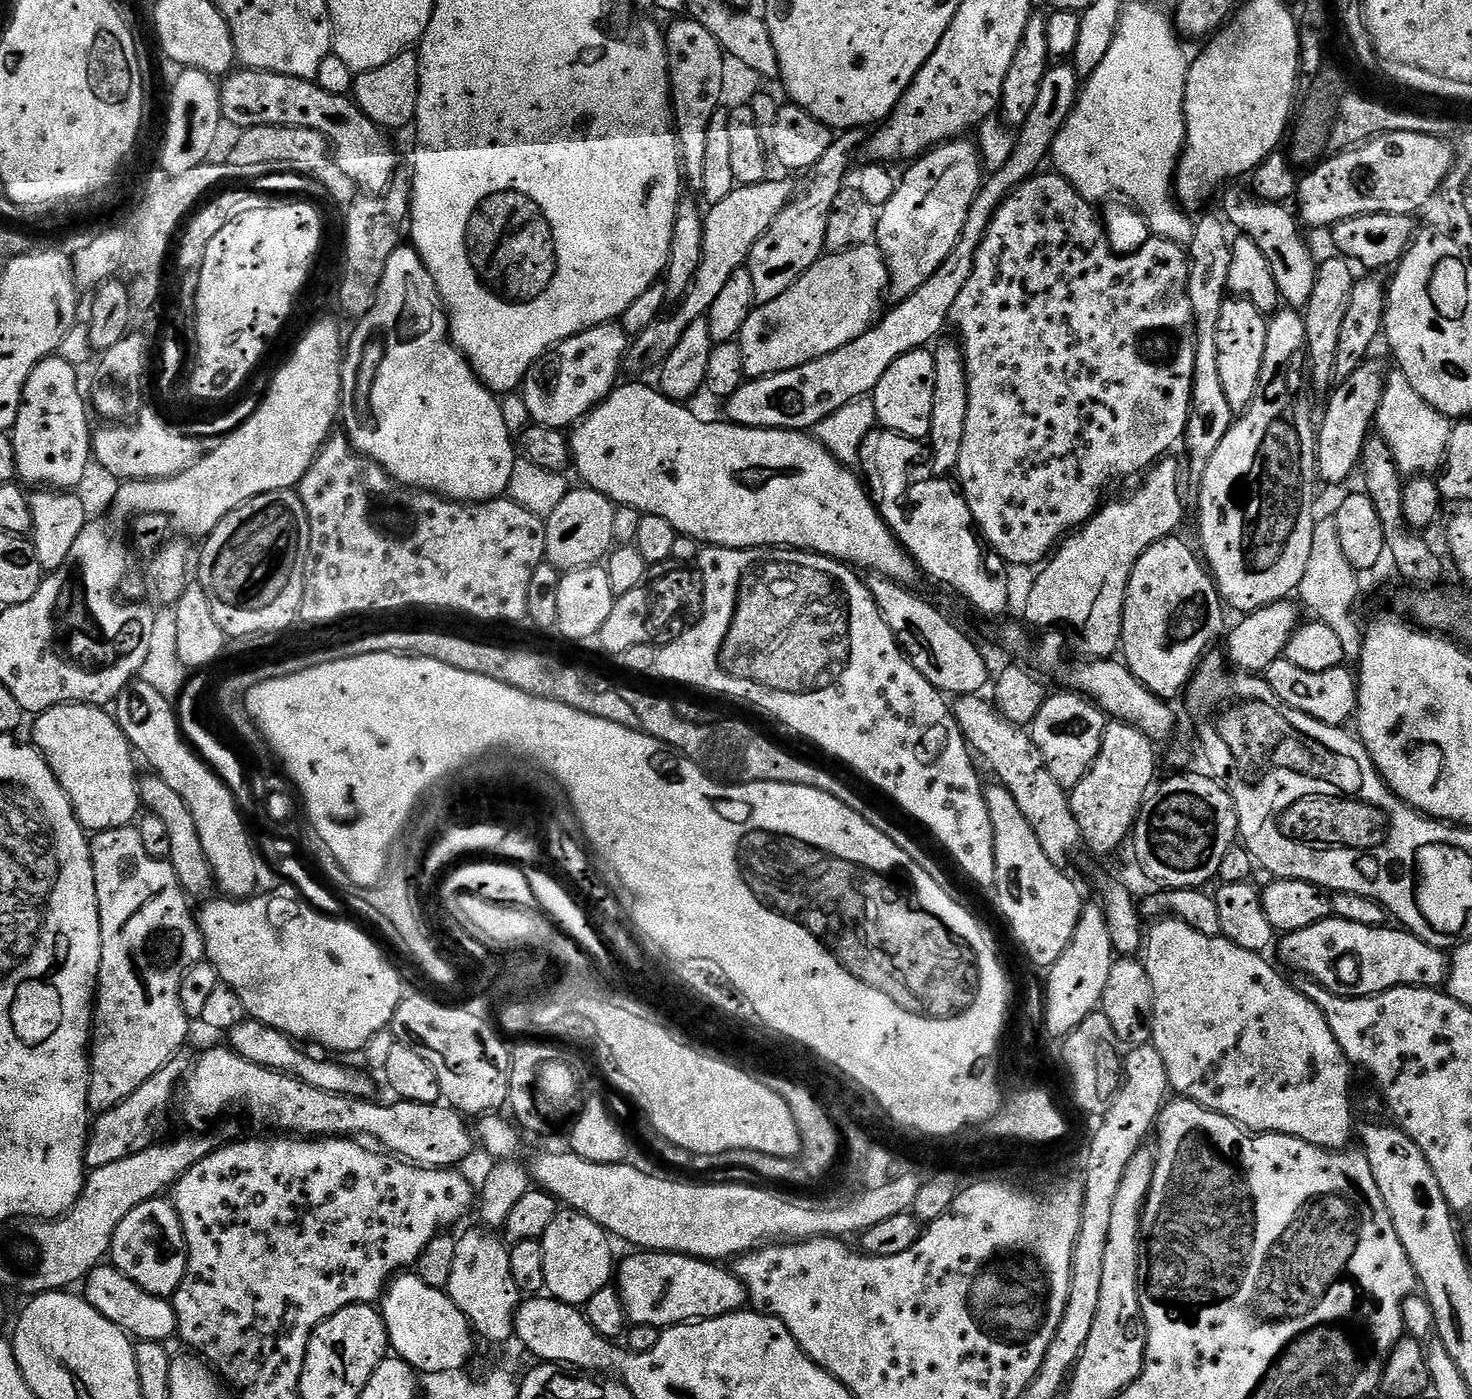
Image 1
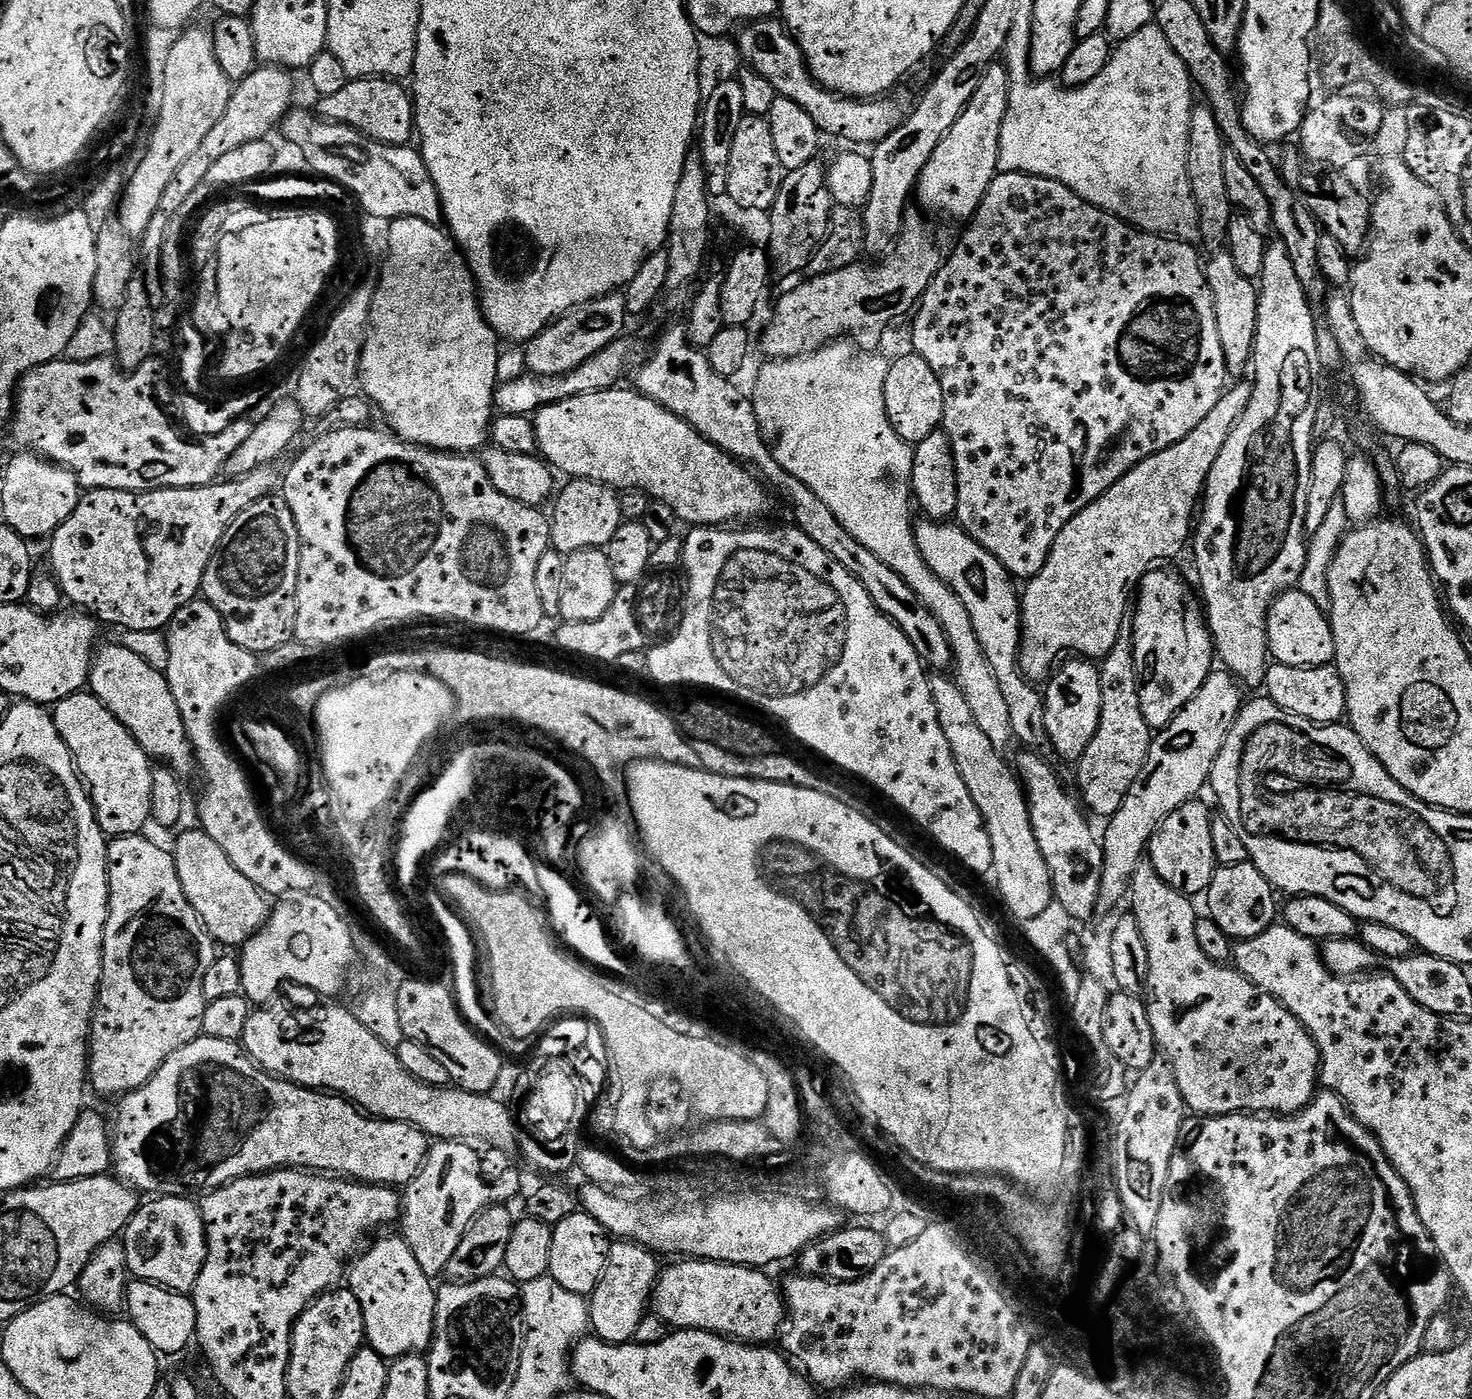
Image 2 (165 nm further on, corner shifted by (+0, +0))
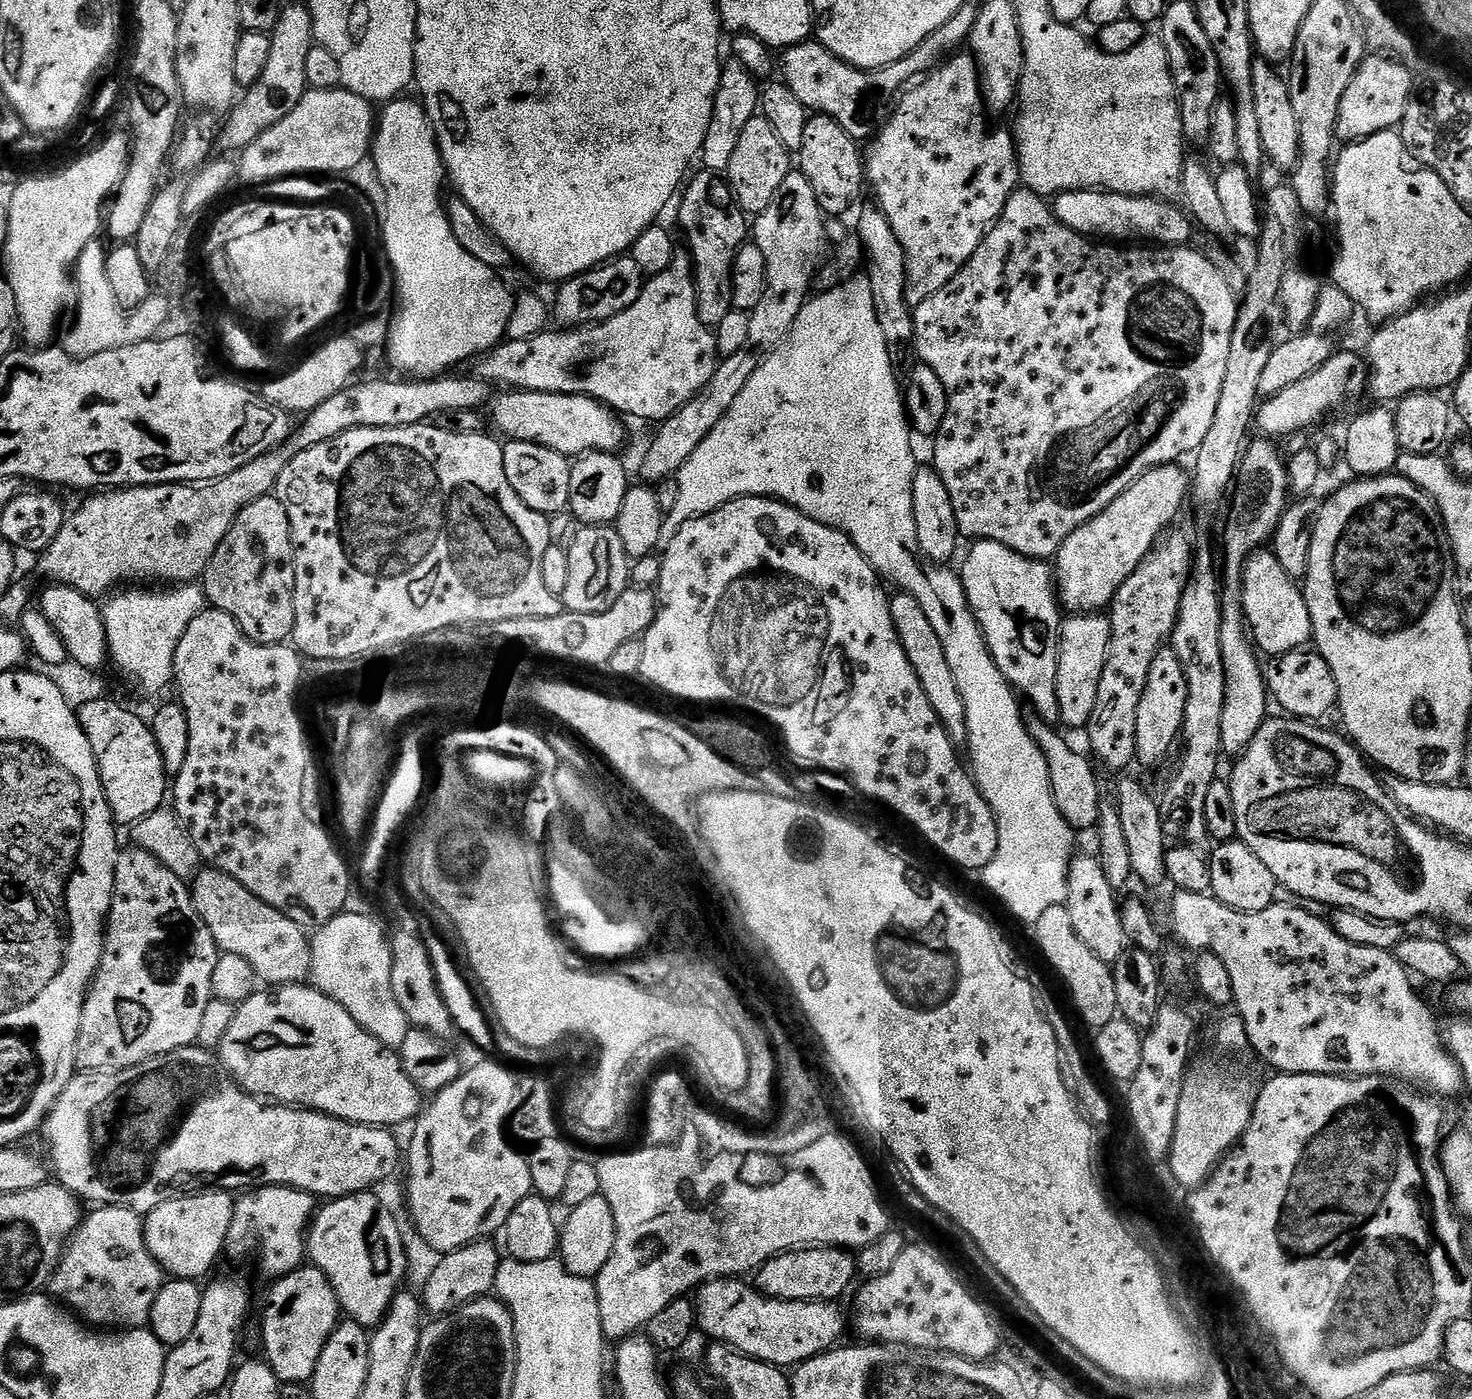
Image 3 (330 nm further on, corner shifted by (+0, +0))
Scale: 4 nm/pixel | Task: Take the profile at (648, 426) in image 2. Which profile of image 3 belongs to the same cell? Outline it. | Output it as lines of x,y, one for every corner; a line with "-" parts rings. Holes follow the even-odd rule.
508,390
491,401
495,431
501,437
522,444
537,444
569,458
579,458
586,452
615,453
624,444
621,417
613,409
589,396
563,396
553,392
522,392

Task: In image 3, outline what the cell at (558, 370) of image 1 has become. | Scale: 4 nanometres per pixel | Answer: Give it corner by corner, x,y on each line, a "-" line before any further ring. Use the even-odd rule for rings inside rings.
631,255
617,256
616,259
601,264
598,268
591,268
581,276
575,276
573,280
563,281
559,285
554,320
560,323
557,325
568,330
601,324
604,320
614,318
636,301
638,294
644,289
645,279
644,273
638,270
638,262
634,262

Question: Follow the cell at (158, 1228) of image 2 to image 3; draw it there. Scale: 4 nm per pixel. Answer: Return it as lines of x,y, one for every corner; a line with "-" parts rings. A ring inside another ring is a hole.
205,1190
191,1196
167,1200
143,1217
146,1246
169,1277
177,1280
203,1281
203,1276
215,1266
216,1259
225,1255
224,1243
228,1237
233,1214
234,1196
228,1190

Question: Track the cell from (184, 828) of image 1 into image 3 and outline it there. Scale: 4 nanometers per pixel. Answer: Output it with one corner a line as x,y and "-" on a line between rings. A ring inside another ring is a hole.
205,867
203,870
197,871
191,881
190,891
194,906
198,910
202,922
206,922
216,947
220,949
221,953
229,952
238,954
238,958
246,958
246,962
250,962
250,967
254,969
257,981
264,983
265,980
268,983
265,985
268,986
283,986
285,984
303,984
309,979
311,974
309,933
290,918
286,918
286,914
274,910
274,906
262,902
262,898
250,894
250,890
246,890
246,886
242,886
242,882
234,882
234,878
230,878
230,874
222,874
217,868

